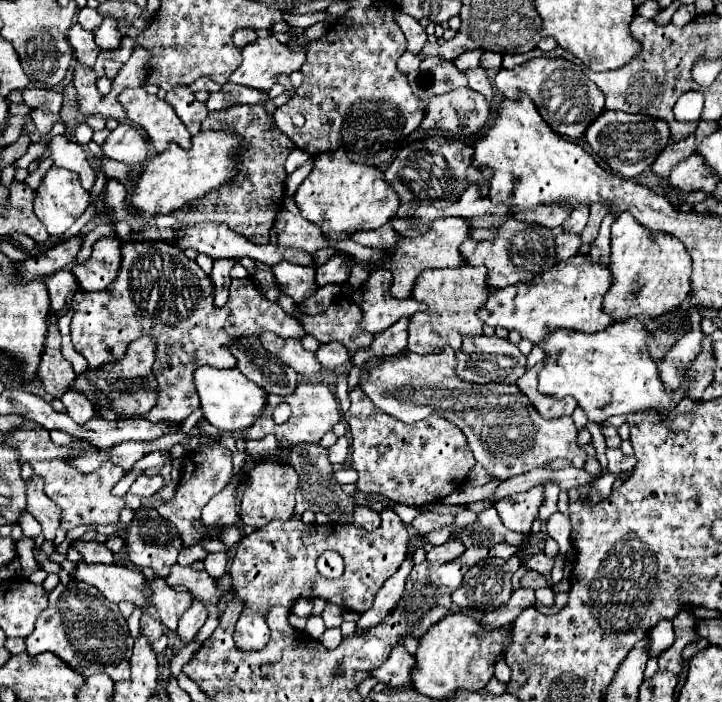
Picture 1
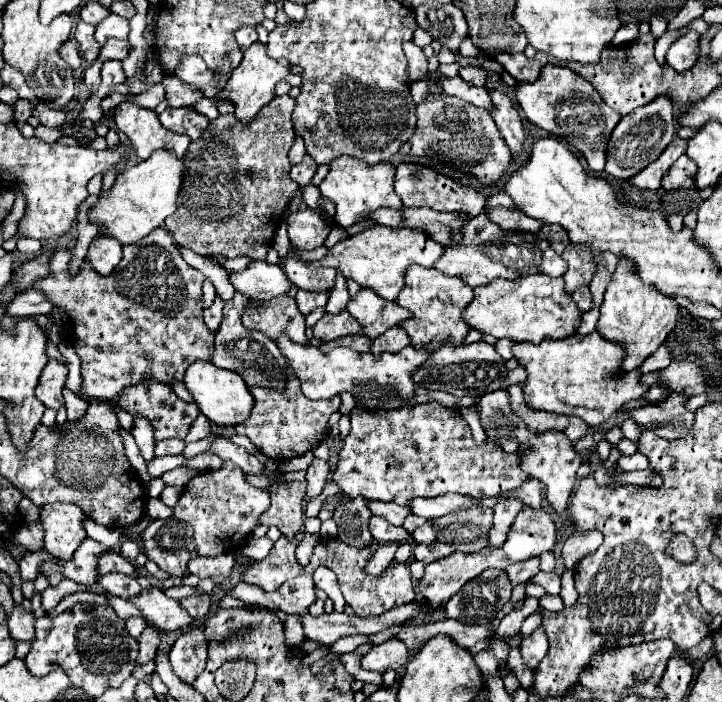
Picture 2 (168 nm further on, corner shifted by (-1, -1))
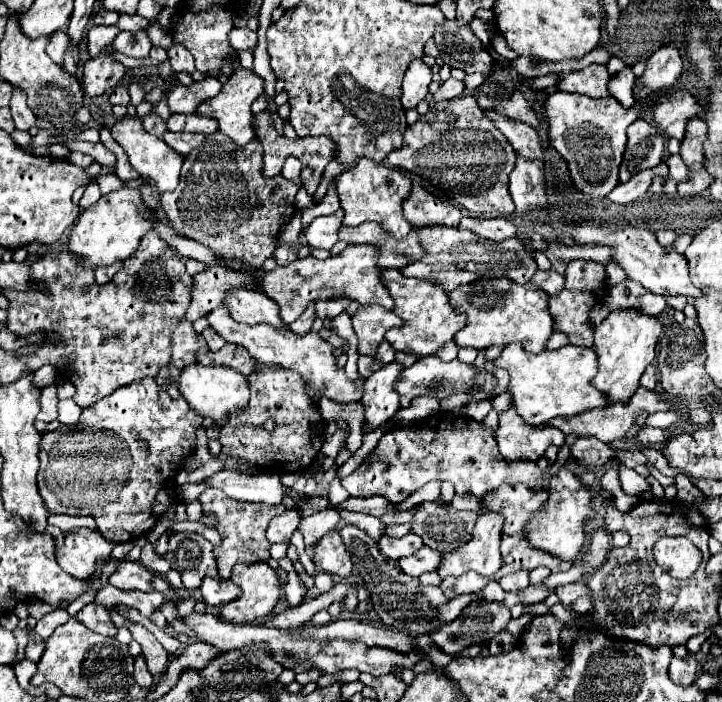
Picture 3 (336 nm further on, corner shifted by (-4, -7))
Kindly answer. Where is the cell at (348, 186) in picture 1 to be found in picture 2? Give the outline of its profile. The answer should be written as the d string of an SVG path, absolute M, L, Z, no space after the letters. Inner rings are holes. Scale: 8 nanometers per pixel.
M339 156L329 164L329 174L321 182L319 190L325 198L335 202L335 206L337 206L335 220L343 228L347 228L355 222L361 222L365 216L369 216L369 212L373 212L381 206L401 210L403 204L393 190L393 182L395 182L395 166L391 162L381 162L375 166L369 166L365 160Z

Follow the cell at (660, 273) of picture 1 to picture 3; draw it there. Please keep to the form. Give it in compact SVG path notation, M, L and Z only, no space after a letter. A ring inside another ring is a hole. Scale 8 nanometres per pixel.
M614 310L600 326L594 328L594 352L598 354L598 374L592 386L608 394L610 402L628 402L640 384L646 366L656 358L656 342L662 334L662 324L656 316L642 314L640 310Z

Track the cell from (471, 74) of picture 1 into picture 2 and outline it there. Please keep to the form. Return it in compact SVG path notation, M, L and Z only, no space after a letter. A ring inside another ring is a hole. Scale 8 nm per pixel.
M491 90L491 98L493 98L493 120L501 132L501 136L505 138L513 158L517 160L523 154L523 142L525 142L525 134L523 134L523 126L521 126L521 118L517 114L517 110L513 108L509 96Z

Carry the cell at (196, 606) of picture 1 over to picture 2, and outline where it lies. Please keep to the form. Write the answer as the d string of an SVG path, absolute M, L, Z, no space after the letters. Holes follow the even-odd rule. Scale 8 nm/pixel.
M197 626L191 628L189 632L183 632L173 644L169 652L169 660L179 680L191 686L207 664L207 644L205 644L203 628Z

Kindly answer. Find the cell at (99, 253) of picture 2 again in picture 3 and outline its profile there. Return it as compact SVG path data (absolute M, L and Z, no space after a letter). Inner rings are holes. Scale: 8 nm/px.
M116 262L116 264L112 264L112 266L98 266L98 268L94 270L94 274L96 274L96 282L98 282L98 284L106 284L106 282L110 282L112 276L120 270L120 266L122 266L122 262Z

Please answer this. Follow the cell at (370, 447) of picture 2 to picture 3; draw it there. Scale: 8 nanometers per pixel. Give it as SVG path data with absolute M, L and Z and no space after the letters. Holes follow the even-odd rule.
M440 412L386 432L370 452L370 458L362 462L354 474L342 478L342 486L350 496L384 496L400 504L432 480L452 482L458 496L482 498L488 490L496 490L496 486L502 484L526 484L530 490L540 490L544 476L536 462L504 462L500 450L496 450L492 430L484 424L468 416Z

